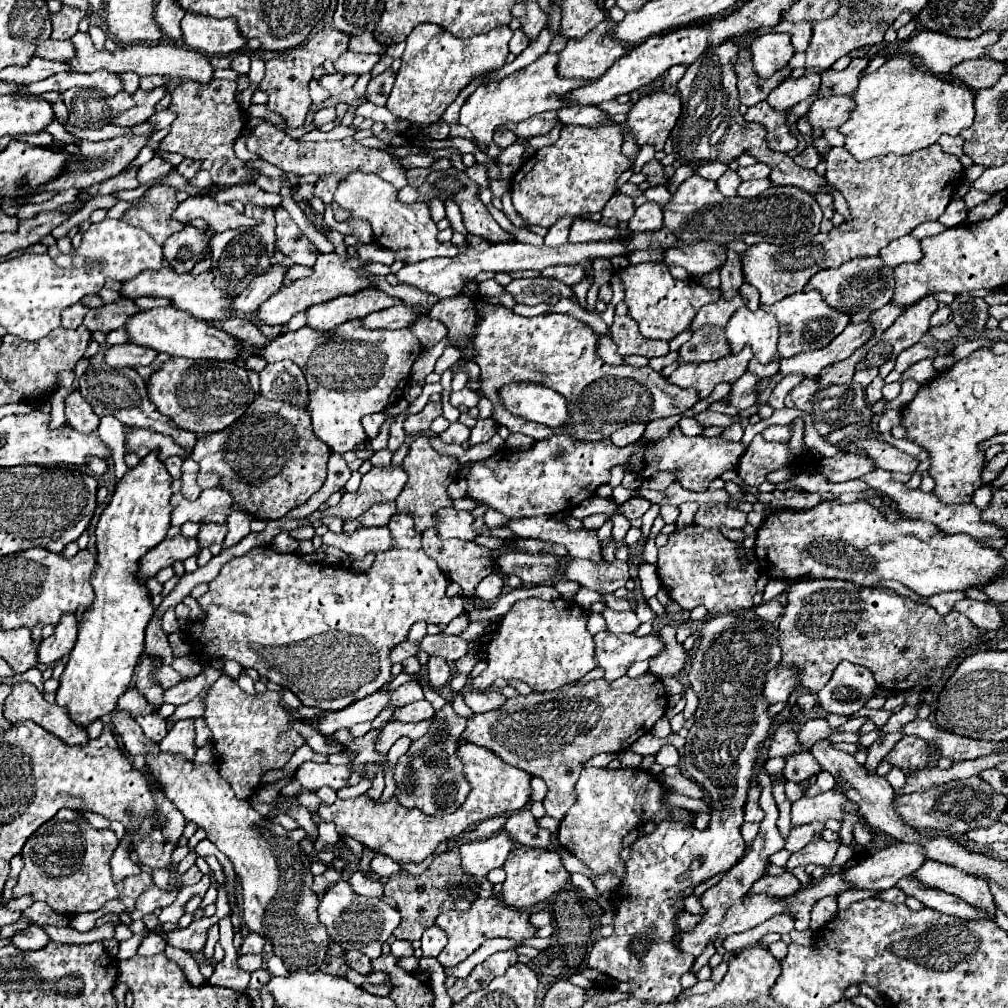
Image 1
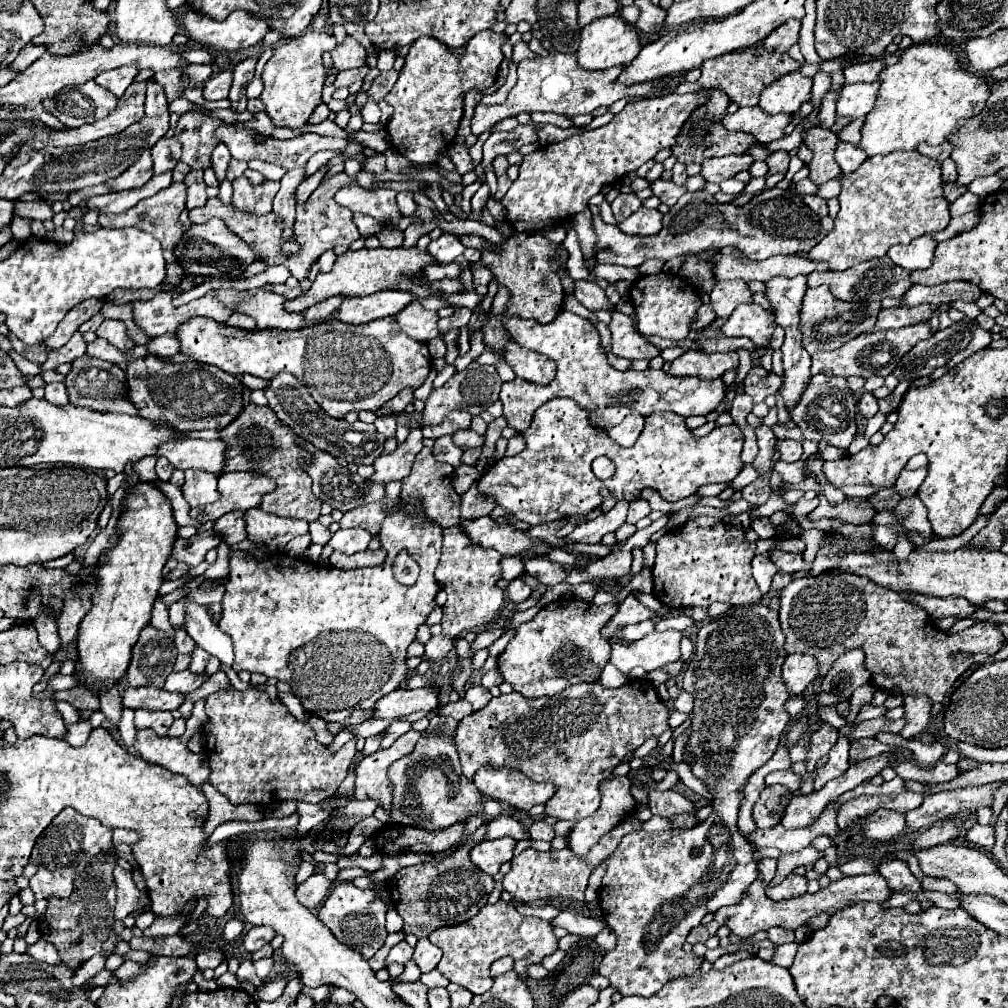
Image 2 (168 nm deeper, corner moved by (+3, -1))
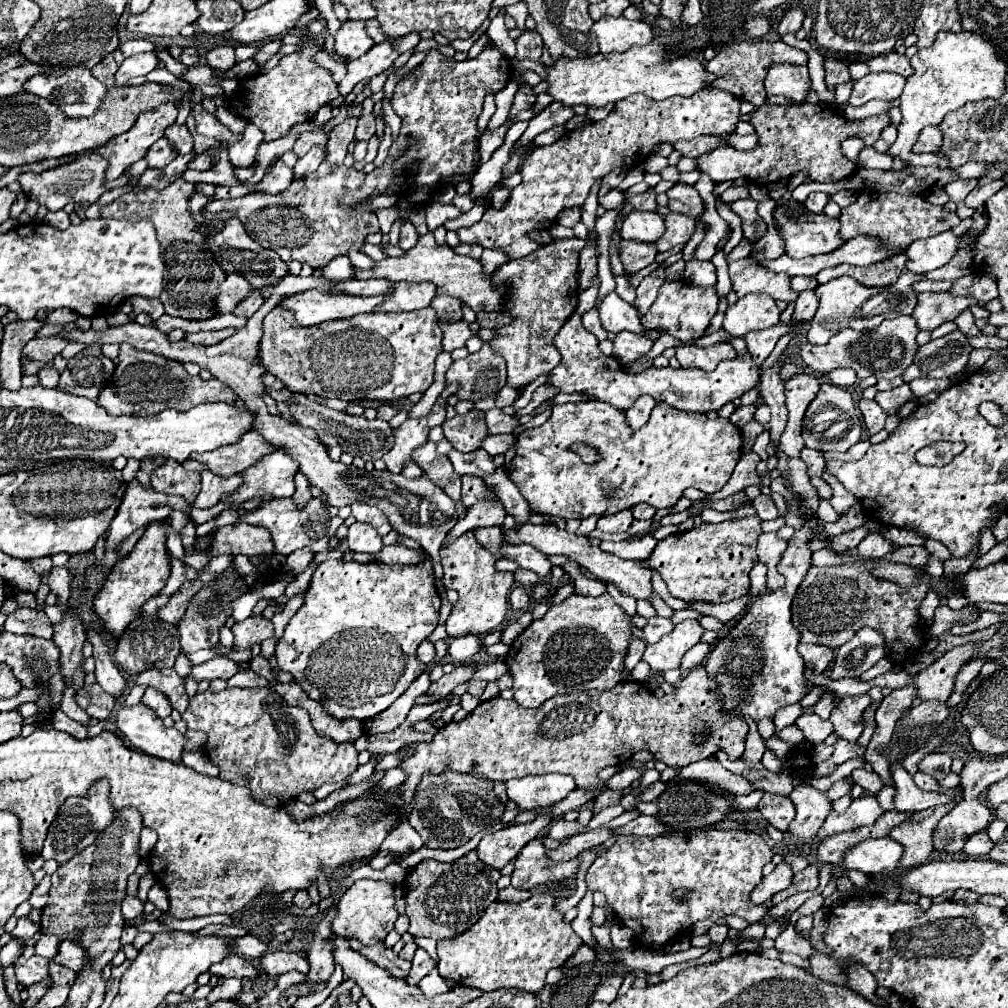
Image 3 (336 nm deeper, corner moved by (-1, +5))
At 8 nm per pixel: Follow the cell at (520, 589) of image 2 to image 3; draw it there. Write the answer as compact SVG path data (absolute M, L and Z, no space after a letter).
M517 586L517 588L513 588L513 592L511 592L511 606L515 608L515 610L527 610L529 608L529 590L527 588L523 588L523 586Z

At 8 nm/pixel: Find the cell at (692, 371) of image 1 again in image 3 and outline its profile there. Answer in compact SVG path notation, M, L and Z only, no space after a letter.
M691 344L677 346L675 358L683 368L701 368L701 370L715 370L719 362L733 360L737 356L731 344L713 344L709 348L695 348Z

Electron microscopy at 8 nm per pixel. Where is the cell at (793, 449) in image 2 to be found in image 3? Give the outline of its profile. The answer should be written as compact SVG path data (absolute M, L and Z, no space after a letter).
M803 448L801 450L801 460L807 464L807 474L809 476L819 476L821 478L821 474L825 470L825 452Z

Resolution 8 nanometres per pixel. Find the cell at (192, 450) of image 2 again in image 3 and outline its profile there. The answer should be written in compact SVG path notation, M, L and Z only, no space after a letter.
M249 430L235 444L221 446L205 454L193 454L191 458L203 462L207 470L211 470L217 476L233 476L237 472L243 472L269 452L273 452L273 446L265 442L265 438L259 432Z

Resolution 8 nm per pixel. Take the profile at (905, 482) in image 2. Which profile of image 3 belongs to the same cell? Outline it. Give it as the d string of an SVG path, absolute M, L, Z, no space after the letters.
M937 442L931 446L925 446L917 452L917 462L921 466L945 466L953 460L955 454L959 454L965 446L963 444L951 444L951 442Z

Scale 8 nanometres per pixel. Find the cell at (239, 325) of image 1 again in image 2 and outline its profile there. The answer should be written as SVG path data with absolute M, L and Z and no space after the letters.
M235 312L229 316L227 320L229 326L237 326L237 328L245 328L245 330L255 330L257 324L253 322L253 318L249 318L249 314L241 314L241 312Z

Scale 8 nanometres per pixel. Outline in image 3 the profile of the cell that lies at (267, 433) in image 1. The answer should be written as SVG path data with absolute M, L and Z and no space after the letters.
M297 472L295 474L295 494L291 496L291 500L295 502L297 508L305 508L311 500L313 500L313 494L311 494L311 486L309 486L309 480L305 478L305 474Z

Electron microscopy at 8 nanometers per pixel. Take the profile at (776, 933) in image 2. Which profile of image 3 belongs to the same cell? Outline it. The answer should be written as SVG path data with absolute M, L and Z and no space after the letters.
M787 926L775 940L775 948L779 952L791 952L791 954L799 954L801 958L809 958L813 952L813 946L807 938L799 936L797 930L793 926Z

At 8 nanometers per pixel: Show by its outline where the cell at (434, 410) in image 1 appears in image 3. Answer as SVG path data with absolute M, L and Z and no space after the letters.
M483 344L479 352L451 364L445 384L459 384L455 396L459 400L471 400L477 410L487 412L495 408L495 396L507 384L505 372L505 360Z

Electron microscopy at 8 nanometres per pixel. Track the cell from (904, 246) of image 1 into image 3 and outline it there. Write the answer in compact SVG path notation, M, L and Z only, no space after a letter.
M941 232L937 236L917 240L913 242L905 254L907 254L907 268L915 274L931 272L949 262L949 258L955 256L957 252L957 236L951 232Z

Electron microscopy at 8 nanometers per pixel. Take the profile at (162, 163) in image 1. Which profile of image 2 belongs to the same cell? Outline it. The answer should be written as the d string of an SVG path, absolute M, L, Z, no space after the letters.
M161 138L151 148L151 154L153 154L153 162L155 162L153 164L155 174L173 170L175 164L179 162L179 158L181 158L181 142L177 142L175 138Z

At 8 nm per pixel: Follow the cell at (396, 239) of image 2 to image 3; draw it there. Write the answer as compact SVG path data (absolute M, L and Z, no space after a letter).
M407 220L403 226L401 226L401 236L399 236L399 248L401 250L409 250L409 248L413 248L413 244L417 242L417 238L419 238L419 234L417 234L417 230L415 230L415 226Z

